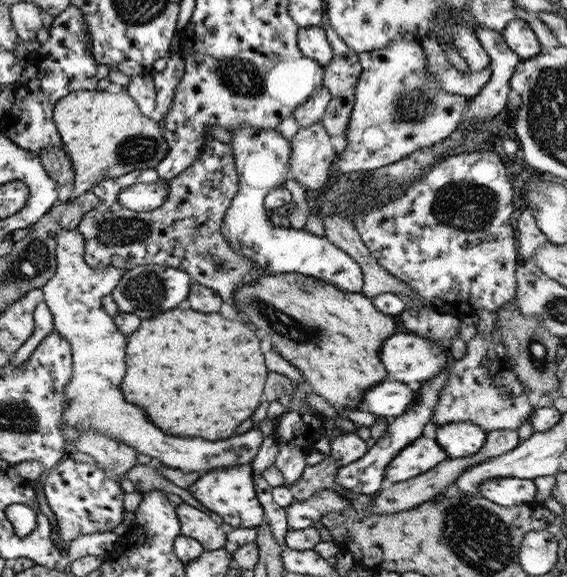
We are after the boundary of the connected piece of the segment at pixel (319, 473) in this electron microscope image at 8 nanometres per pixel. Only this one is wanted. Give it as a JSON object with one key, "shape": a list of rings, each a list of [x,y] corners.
{"shape":[[[326,456],[316,465],[305,464],[303,477],[295,485],[287,485],[287,488],[297,500],[310,500],[316,492],[335,487],[336,470],[335,460]]]}

